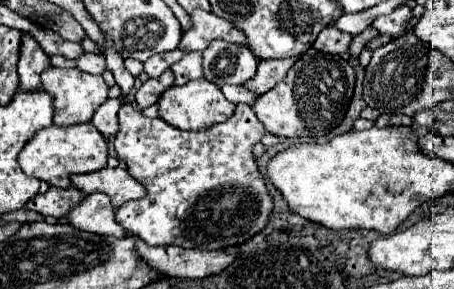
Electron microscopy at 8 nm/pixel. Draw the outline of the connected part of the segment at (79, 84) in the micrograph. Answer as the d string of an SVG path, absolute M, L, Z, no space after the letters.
M49 66L45 72L41 72L41 84L43 84L43 90L49 92L55 100L53 124L57 124L57 126L71 126L71 124L91 120L97 106L101 106L109 94L109 86L103 80L103 76L93 76L89 72L81 72L79 68L53 68L53 66Z

